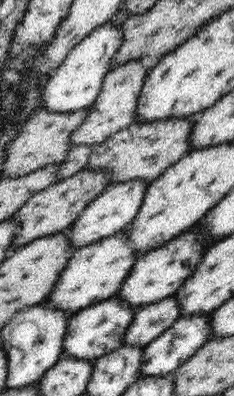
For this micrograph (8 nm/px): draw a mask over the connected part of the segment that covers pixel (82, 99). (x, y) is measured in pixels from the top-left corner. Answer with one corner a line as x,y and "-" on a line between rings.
106,22
93,29
77,45
70,49
67,57
46,79
43,87
43,108
57,112
70,112
74,109
93,105
103,89
103,81
117,67
115,55
125,41
123,30
115,23

